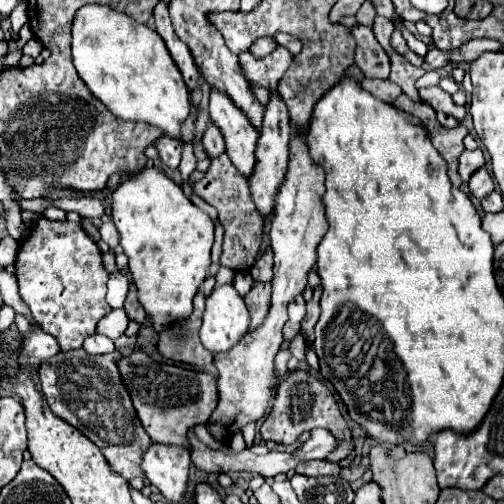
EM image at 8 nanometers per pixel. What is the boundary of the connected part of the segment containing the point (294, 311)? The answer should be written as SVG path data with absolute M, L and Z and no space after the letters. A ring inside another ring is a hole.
M298 296L298 298L294 300L294 304L288 306L288 322L286 322L286 326L284 326L286 340L292 340L292 338L298 334L304 316L306 316L306 302L304 302L302 296Z

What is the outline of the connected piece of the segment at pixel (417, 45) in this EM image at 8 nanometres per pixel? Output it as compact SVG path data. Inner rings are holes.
M399 20L393 21L395 27L400 30L404 39L406 40L409 48L411 51L415 52L417 55L424 58L426 53L428 52L428 46L422 42L421 40L417 39L410 31L408 31L403 23Z

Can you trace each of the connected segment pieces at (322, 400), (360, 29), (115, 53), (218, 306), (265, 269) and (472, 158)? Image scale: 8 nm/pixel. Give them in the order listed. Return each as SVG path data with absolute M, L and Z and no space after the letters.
M294 370L278 384L274 406L272 406L270 414L266 416L264 424L260 426L260 436L264 440L272 440L278 444L292 444L292 442L296 442L296 438L302 432L314 430L318 426L330 430L342 442L340 448L328 456L330 462L338 462L352 452L352 432L350 432L350 426L344 420L334 396L332 396L332 392L326 388L324 382L314 378L310 372Z
M362 24L352 28L352 36L356 40L356 64L364 72L366 78L388 78L390 62L384 48L374 38L374 32Z
M88 4L82 6L74 18L72 56L80 78L116 118L146 122L160 128L166 136L180 136L180 128L190 116L190 90L182 78L180 68L174 64L164 40L158 36L156 30L150 30L146 24L138 24L126 14L116 12L108 6Z
M232 284L216 286L206 298L204 322L200 328L200 340L210 352L224 352L240 340L250 326L250 312L244 298Z
M266 246L260 258L250 268L250 274L256 282L270 282L272 280L272 248Z
M464 150L464 152L462 152L462 156L460 156L458 172L460 172L462 180L464 180L464 182L468 182L468 180L470 180L470 176L472 176L478 168L482 168L484 164L486 164L486 160L484 160L484 154L482 154L480 150L474 150L474 152Z

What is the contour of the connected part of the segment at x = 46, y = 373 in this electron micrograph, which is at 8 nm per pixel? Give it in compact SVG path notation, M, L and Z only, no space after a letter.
M82 348L60 352L42 360L38 376L52 412L90 438L102 450L112 468L126 480L132 480L136 476L144 478L144 472L140 472L140 456L152 440L144 432L136 410L132 408L128 390L120 380L120 372L116 368L116 360L120 356L122 354L118 350L102 356L86 354Z

